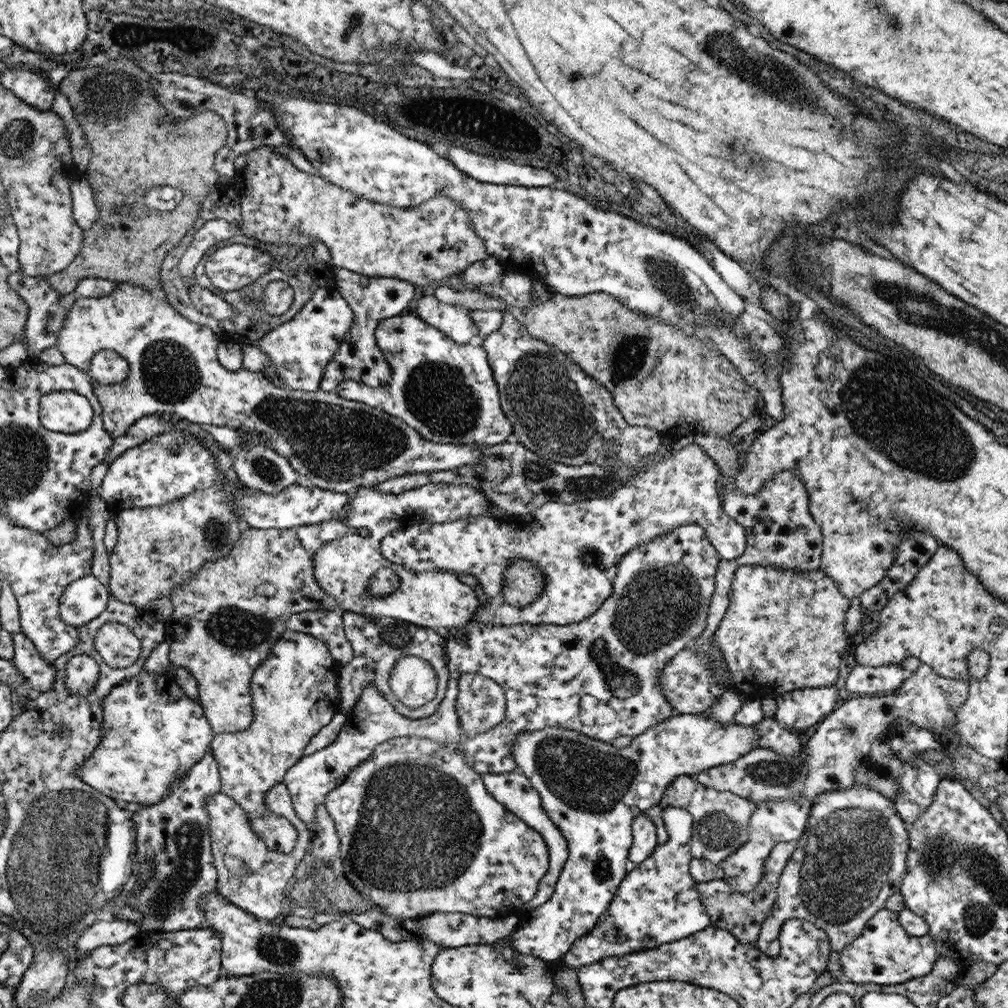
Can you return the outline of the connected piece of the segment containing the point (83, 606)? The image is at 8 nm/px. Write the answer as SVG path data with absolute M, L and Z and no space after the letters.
M94 575L75 580L59 600L60 616L74 628L84 626L104 612L109 594L110 589Z

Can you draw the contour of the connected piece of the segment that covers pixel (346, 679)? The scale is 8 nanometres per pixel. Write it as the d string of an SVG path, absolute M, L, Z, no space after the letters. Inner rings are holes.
M344 611L341 614L343 618L343 626L347 640L353 649L353 659L343 665L340 670L340 696L342 696L341 713L348 715L352 712L352 708L356 706L356 702L362 696L362 690L368 684L374 684L378 688L378 692L388 700L388 703L394 706L395 711L402 718L406 719L422 719L436 712L438 705L442 702L444 694L446 694L446 686L448 686L448 655L446 655L447 640L444 638L442 631L433 628L424 628L420 625L410 624L404 620L396 620L396 618L380 618L380 620L370 620L364 614L358 614L352 611ZM404 655L418 656L424 658L432 665L432 669L436 671L437 690L436 696L432 698L430 703L423 704L418 708L410 708L406 704L402 704L394 692L390 688L390 677L394 671L394 665L400 657Z

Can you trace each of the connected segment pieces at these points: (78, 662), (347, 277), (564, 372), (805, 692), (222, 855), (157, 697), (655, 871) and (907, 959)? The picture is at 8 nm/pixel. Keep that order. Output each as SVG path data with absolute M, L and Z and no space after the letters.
M81 654L70 658L66 663L65 684L72 694L88 696L98 684L100 664L92 657Z
M335 268L334 274L336 277L334 287L348 300L354 311L354 326L344 336L344 342L340 342L338 352L327 365L320 390L335 391L346 380L354 380L372 389L384 388L389 384L391 369L383 352L378 348L374 334L376 326L384 318L410 310L420 292L408 280L367 277L338 268Z
M506 311L502 312L500 328L484 338L482 347L488 353L488 363L499 388L501 408L512 424L513 435L518 443L535 452L539 459L554 460L557 463L560 458L586 458L586 462L576 462L576 466L636 464L642 456L654 454L654 450L661 445L673 444L676 438L672 434L659 432L648 426L628 425L605 386L584 373L564 352L546 341L530 336L521 319L515 319Z
M836 684L830 688L804 688L794 690L775 698L776 719L784 728L792 730L814 729L826 716L834 711L838 702Z
M283 782L272 787L266 796L266 807L282 817L288 817L295 823L299 832L299 840L293 852L278 853L268 850L265 843L254 832L246 810L242 810L229 796L218 793L208 799L208 816L211 817L209 829L211 832L211 852L214 854L214 864L218 869L218 888L231 904L253 914L259 920L272 921L281 915L286 898L288 880L293 878L294 871L307 854L311 843L310 831L295 810L288 787Z
M140 671L127 681L113 686L102 698L102 738L90 758L76 768L78 779L112 797L117 803L159 803L176 778L186 776L206 754L215 735L210 721L204 716L204 707L198 699L190 699L172 679L171 671L148 673Z
M667 807L662 819L668 841L659 844L651 858L629 872L612 898L606 916L601 917L586 936L572 944L559 961L561 966L579 970L608 956L622 956L682 940L714 925L705 913L700 893L696 891L695 881L689 872L693 860L689 850L694 825L692 815L684 809Z
M887 909L876 912L863 930L840 952L840 964L846 982L881 987L903 984L930 974L940 955L930 935L910 936L900 925L898 913Z

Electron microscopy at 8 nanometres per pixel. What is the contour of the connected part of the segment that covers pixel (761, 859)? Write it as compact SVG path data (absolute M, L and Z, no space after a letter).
M802 793L788 799L772 799L760 801L750 817L750 836L737 852L731 854L721 863L724 880L733 892L748 893L755 890L762 881L766 860L772 849L780 842L795 842L804 834L810 810L814 804L813 797L806 797Z

